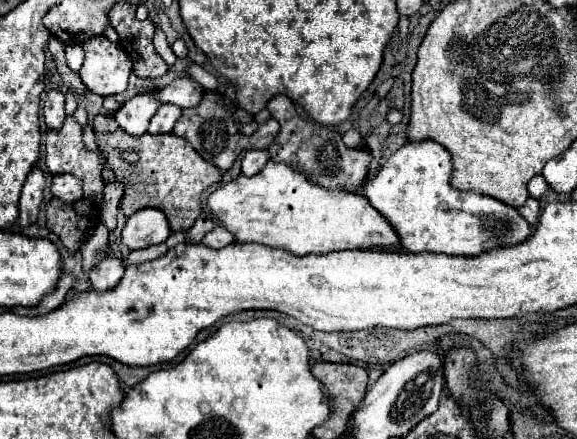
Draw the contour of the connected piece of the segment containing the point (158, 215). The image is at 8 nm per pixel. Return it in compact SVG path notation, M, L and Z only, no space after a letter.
M137 210L133 216L127 218L127 224L121 232L121 242L129 250L149 248L161 244L169 238L171 228L161 210Z

